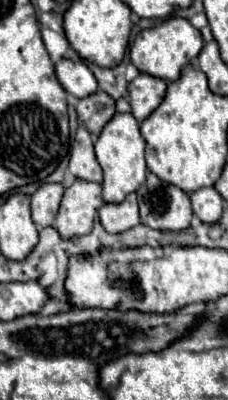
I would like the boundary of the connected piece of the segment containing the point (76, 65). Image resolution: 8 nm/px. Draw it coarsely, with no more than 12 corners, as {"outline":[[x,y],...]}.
{"outline":[[62,58],[56,64],[58,82],[76,98],[98,90],[84,62]]}

